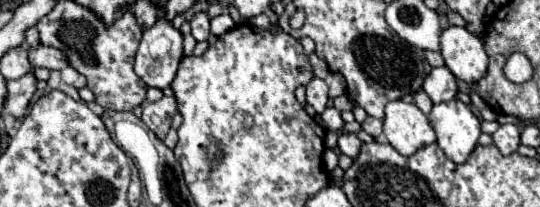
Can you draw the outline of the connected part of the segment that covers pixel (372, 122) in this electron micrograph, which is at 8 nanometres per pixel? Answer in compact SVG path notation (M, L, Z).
M366 117L366 121L362 123L362 129L376 139L376 137L382 135L382 121L376 119L376 117Z

